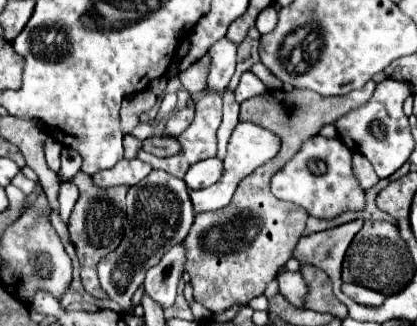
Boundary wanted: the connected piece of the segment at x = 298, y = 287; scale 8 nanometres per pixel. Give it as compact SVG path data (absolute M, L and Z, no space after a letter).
M285 271L277 277L277 281L279 281L279 291L285 295L285 299L289 303L293 303L295 307L303 307L303 297L307 293L307 285L305 285L301 273Z

